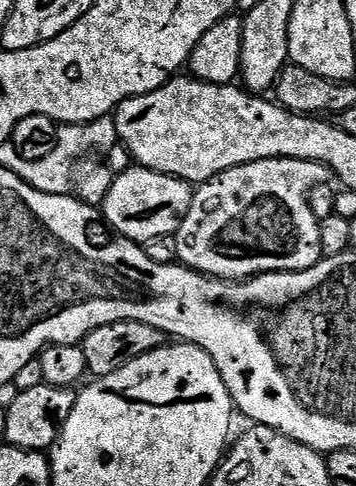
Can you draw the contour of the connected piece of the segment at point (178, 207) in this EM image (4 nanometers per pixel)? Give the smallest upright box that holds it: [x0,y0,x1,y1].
[103,166,194,245]

